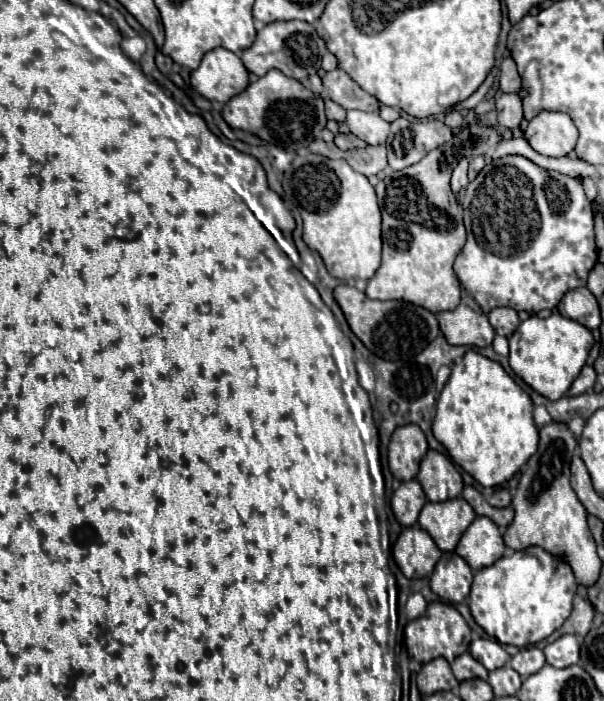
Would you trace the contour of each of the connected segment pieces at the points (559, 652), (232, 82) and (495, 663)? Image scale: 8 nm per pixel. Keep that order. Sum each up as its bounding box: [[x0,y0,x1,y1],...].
[[545,634,579,668],[191,48,249,104],[469,638,511,672]]

